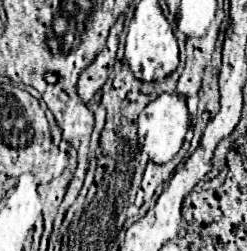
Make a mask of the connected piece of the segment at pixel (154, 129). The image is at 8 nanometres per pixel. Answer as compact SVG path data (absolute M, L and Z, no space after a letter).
M160 94L138 116L140 148L148 154L148 158L152 162L164 164L164 162L172 160L174 154L180 150L188 128L190 128L190 112L188 112L186 100L182 96L178 96L178 94Z

